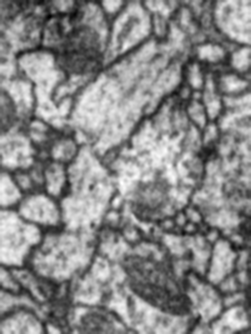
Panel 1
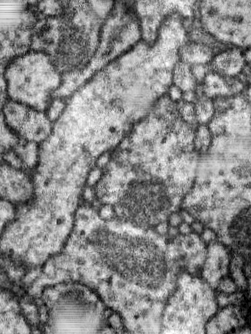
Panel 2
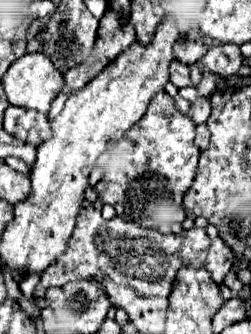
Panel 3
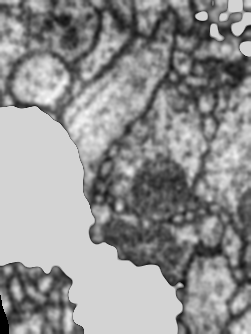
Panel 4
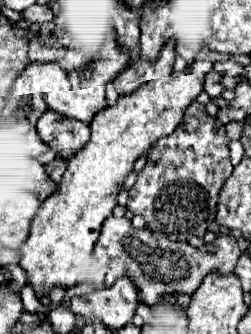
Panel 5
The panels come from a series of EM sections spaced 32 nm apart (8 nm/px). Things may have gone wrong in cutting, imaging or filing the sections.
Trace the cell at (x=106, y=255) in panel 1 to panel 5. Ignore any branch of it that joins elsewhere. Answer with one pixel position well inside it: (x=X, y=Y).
(x=155, y=265)

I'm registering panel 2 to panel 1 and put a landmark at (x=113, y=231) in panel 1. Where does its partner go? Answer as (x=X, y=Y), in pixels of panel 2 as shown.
(x=88, y=209)

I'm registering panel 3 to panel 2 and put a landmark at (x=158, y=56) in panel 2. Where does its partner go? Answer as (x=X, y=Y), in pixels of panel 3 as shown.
(x=154, y=54)

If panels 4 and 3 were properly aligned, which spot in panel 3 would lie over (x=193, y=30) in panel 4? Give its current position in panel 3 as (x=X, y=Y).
(x=191, y=41)

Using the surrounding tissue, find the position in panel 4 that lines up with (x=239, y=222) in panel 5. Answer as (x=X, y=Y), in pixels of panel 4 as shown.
(x=219, y=196)

